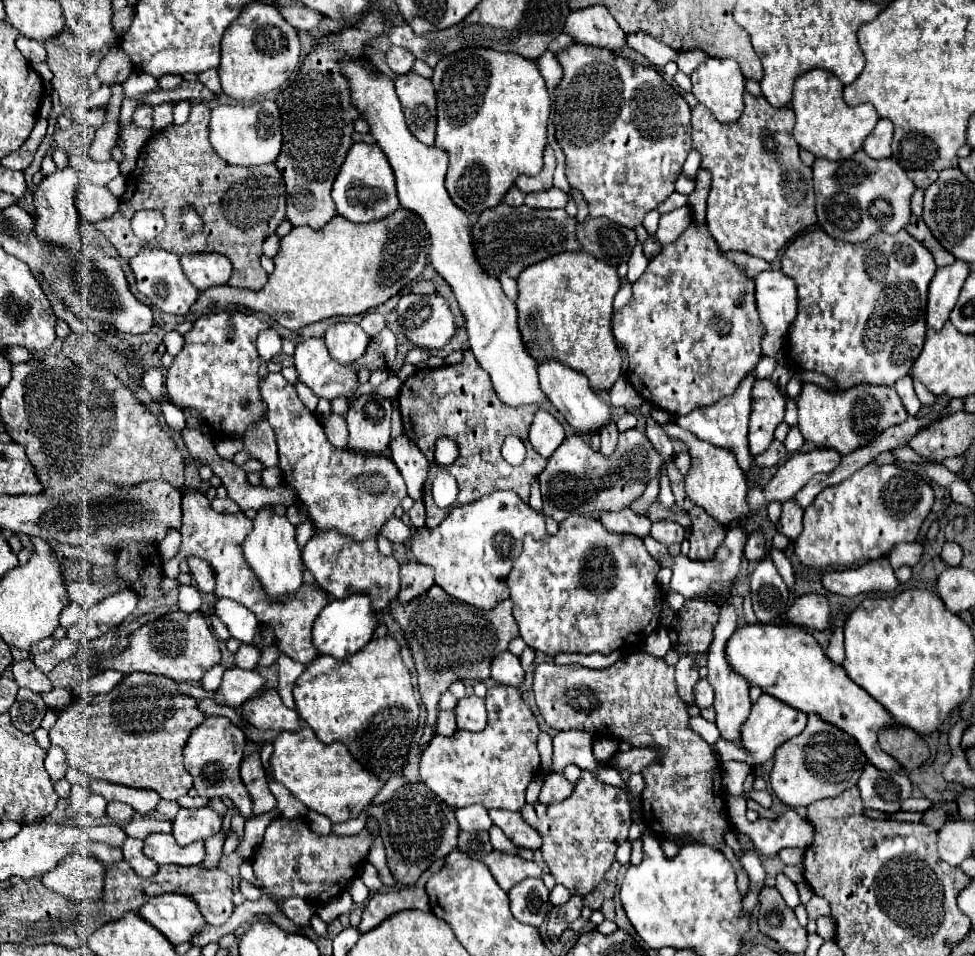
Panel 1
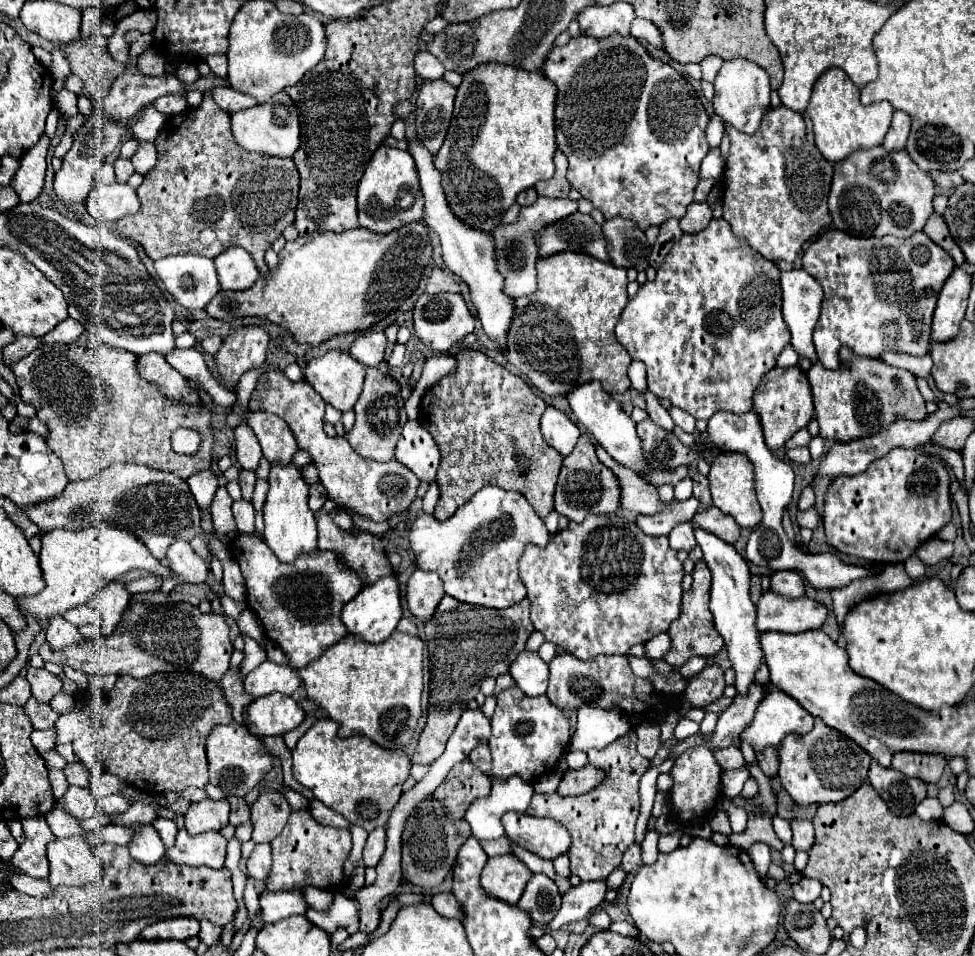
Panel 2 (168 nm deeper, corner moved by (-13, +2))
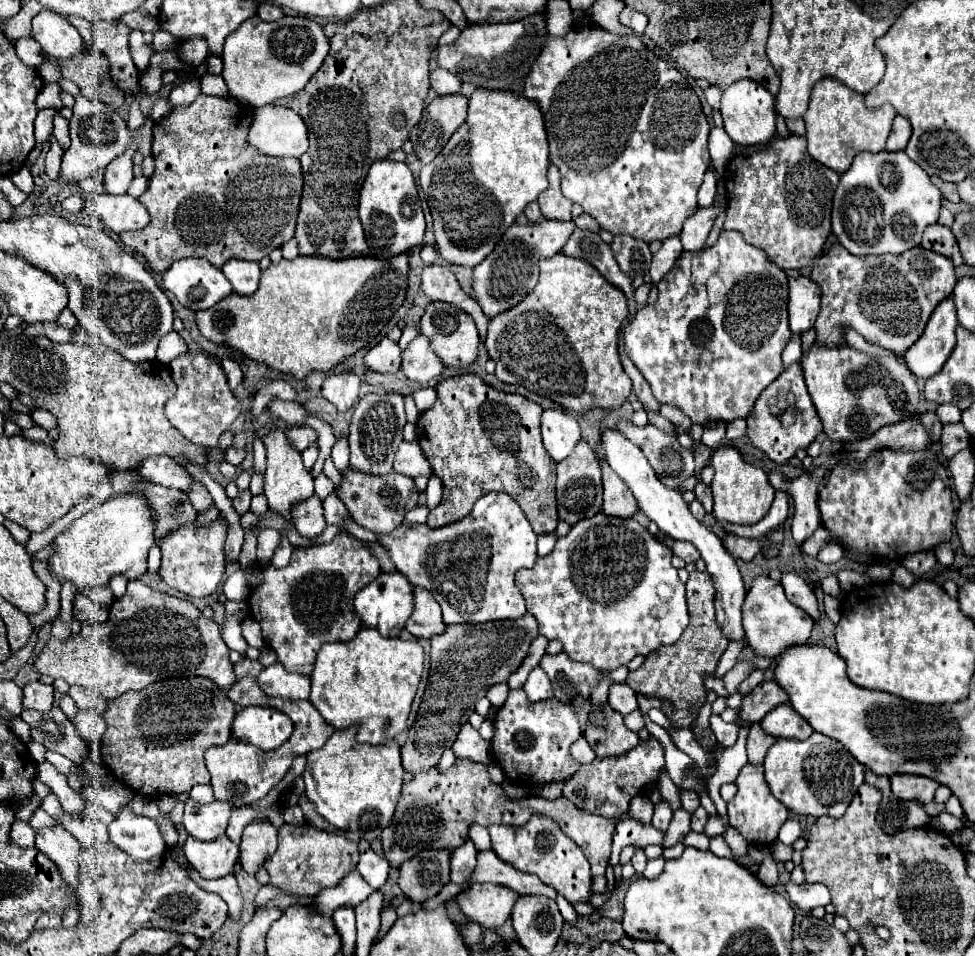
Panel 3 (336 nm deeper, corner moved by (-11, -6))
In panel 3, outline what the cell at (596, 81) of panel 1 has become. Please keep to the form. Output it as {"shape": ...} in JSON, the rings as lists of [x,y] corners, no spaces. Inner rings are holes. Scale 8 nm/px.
{"shape":[[[586,26],[586,28],[574,28],[562,38],[548,36],[544,48],[540,50],[540,56],[534,60],[532,70],[524,78],[524,96],[528,100],[534,100],[544,116],[546,122],[546,136],[550,146],[550,162],[560,168],[562,174],[562,194],[568,196],[572,202],[580,204],[586,214],[590,214],[600,228],[608,230],[610,234],[628,234],[644,242],[652,240],[666,240],[674,234],[680,234],[682,224],[688,216],[692,216],[698,210],[698,188],[702,184],[702,178],[710,166],[710,154],[708,154],[708,120],[702,112],[700,100],[688,80],[666,60],[658,58],[652,50],[648,50],[642,42],[642,38],[636,32],[628,34],[612,34],[600,26]]]}

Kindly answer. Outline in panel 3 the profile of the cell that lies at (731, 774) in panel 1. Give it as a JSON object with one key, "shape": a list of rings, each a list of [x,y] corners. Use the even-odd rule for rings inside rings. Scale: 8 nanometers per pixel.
{"shape":[[[746,764],[738,778],[736,778],[736,786],[738,792],[736,796],[728,802],[728,810],[730,810],[730,826],[736,828],[748,844],[764,844],[764,846],[772,846],[772,842],[776,842],[778,838],[778,830],[780,826],[788,820],[788,808],[784,804],[780,804],[770,792],[768,792],[768,784],[764,780],[762,774],[762,766],[754,766],[754,764]]]}

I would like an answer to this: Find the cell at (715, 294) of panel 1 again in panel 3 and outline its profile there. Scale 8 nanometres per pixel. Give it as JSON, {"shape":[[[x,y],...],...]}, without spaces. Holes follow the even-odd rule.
{"shape":[[[722,230],[718,242],[712,248],[706,248],[706,250],[700,250],[700,252],[682,252],[680,254],[680,258],[676,260],[672,270],[658,282],[656,304],[642,306],[640,312],[636,314],[636,320],[632,320],[632,324],[628,324],[628,332],[624,334],[624,340],[626,340],[624,350],[628,352],[628,356],[636,364],[636,368],[644,374],[644,378],[652,386],[652,392],[654,392],[654,396],[660,404],[678,406],[684,414],[690,416],[692,424],[702,424],[704,426],[706,422],[712,422],[712,420],[732,422],[736,418],[746,418],[752,412],[754,402],[760,396],[760,392],[770,382],[774,382],[780,376],[780,372],[784,370],[780,354],[782,354],[790,336],[792,336],[792,332],[788,328],[788,278],[786,278],[784,270],[778,268],[774,262],[770,262],[764,250],[744,242],[740,232]]]}

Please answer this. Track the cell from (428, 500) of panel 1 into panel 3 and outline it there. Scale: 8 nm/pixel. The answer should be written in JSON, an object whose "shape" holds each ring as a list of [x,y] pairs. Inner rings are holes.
{"shape":[[[464,374],[460,378],[440,380],[436,384],[438,398],[432,408],[420,414],[418,418],[418,442],[430,460],[432,472],[444,484],[442,502],[430,512],[428,528],[440,528],[454,524],[466,518],[474,506],[474,502],[488,492],[506,492],[512,496],[526,518],[530,520],[536,534],[552,534],[558,526],[558,508],[556,508],[556,462],[548,456],[542,436],[540,436],[540,416],[542,408],[518,394],[504,394],[484,384],[484,380],[476,374]]]}

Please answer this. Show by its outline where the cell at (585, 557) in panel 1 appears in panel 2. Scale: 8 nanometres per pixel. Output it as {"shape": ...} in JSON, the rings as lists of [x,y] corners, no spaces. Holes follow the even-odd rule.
{"shape":[[[590,514],[584,522],[570,522],[566,530],[550,538],[546,548],[528,544],[520,560],[520,578],[528,588],[534,630],[580,660],[590,660],[600,654],[626,656],[634,644],[648,642],[656,634],[666,632],[672,620],[680,616],[684,570],[676,552],[668,546],[668,538],[646,536],[634,522],[616,514]]]}

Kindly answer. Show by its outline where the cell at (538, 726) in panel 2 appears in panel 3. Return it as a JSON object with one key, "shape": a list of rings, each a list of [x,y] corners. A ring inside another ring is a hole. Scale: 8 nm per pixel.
{"shape":[[[516,688],[510,690],[508,700],[496,714],[492,754],[512,784],[542,786],[550,782],[566,782],[580,768],[570,754],[570,746],[580,736],[582,728],[570,704],[562,704],[556,698],[532,702],[522,688]]]}

